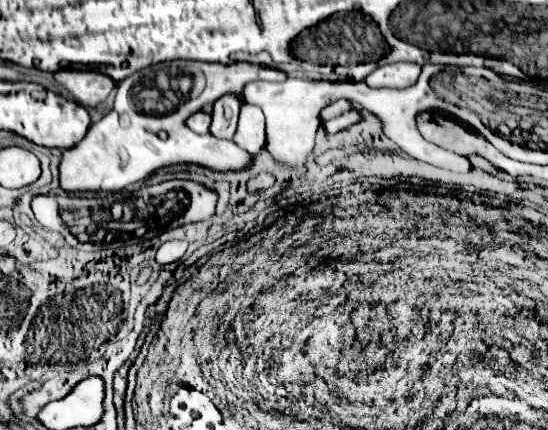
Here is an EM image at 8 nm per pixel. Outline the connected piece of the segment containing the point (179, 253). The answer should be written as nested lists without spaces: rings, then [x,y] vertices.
[[[167,241],[157,251],[157,261],[181,261],[187,251],[187,241]]]

